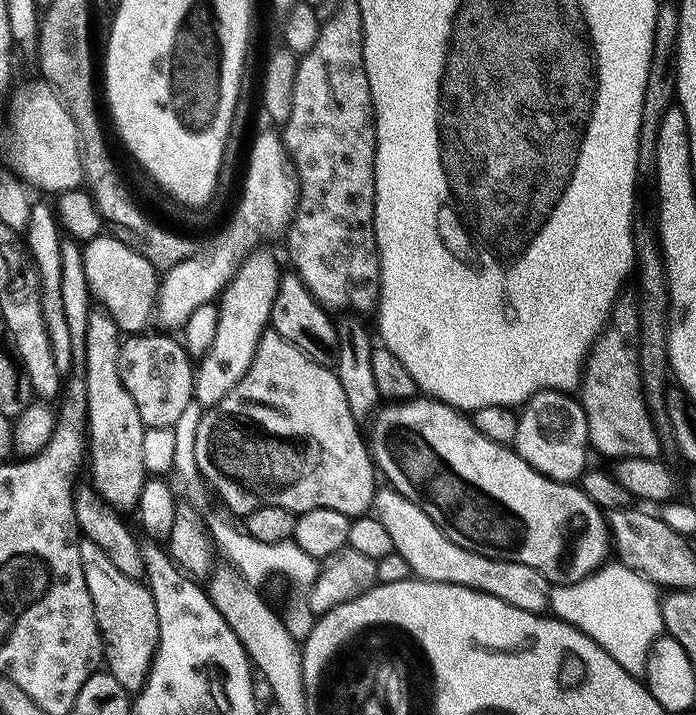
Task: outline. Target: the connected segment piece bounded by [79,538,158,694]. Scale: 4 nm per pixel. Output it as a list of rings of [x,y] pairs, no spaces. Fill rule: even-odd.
[[[81,539],[79,546],[86,590],[90,590],[100,636],[104,640],[103,663],[129,694],[135,694],[146,682],[158,646],[158,610],[154,606],[152,591],[147,583],[137,577],[122,574],[122,570],[118,570],[118,566],[106,558],[93,540]]]

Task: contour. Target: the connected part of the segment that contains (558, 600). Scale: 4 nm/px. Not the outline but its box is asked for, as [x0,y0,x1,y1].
[550,562,664,678]

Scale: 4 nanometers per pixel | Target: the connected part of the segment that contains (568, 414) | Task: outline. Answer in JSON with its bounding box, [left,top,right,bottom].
[516,388,589,484]

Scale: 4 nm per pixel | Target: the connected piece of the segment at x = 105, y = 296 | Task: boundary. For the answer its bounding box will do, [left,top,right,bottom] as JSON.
[83,232,160,334]

